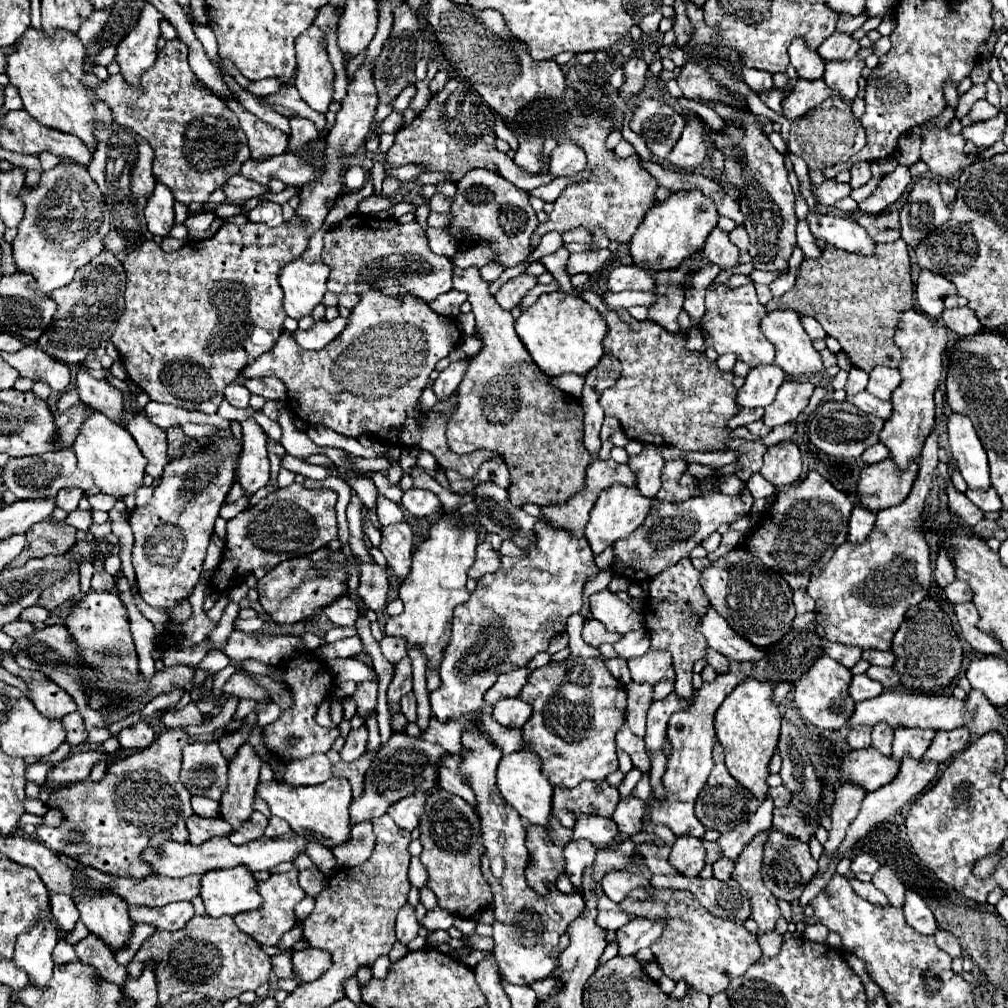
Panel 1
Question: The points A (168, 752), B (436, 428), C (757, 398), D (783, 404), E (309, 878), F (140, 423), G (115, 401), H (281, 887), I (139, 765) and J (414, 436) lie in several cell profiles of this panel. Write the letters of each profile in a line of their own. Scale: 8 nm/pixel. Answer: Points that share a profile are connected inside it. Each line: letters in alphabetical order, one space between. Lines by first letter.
A I
B J
C
D
E
F
G
H

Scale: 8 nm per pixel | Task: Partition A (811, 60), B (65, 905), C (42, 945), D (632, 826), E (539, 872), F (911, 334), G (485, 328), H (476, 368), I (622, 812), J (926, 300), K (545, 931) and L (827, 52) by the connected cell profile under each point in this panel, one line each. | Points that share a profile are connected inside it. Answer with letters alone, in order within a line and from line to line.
A
B
C
D I
E
F
G H
J
K
L

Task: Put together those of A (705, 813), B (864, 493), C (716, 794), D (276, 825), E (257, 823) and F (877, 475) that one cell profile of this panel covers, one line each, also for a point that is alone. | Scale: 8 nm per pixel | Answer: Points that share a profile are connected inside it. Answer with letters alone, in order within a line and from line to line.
A C
B F
D
E

